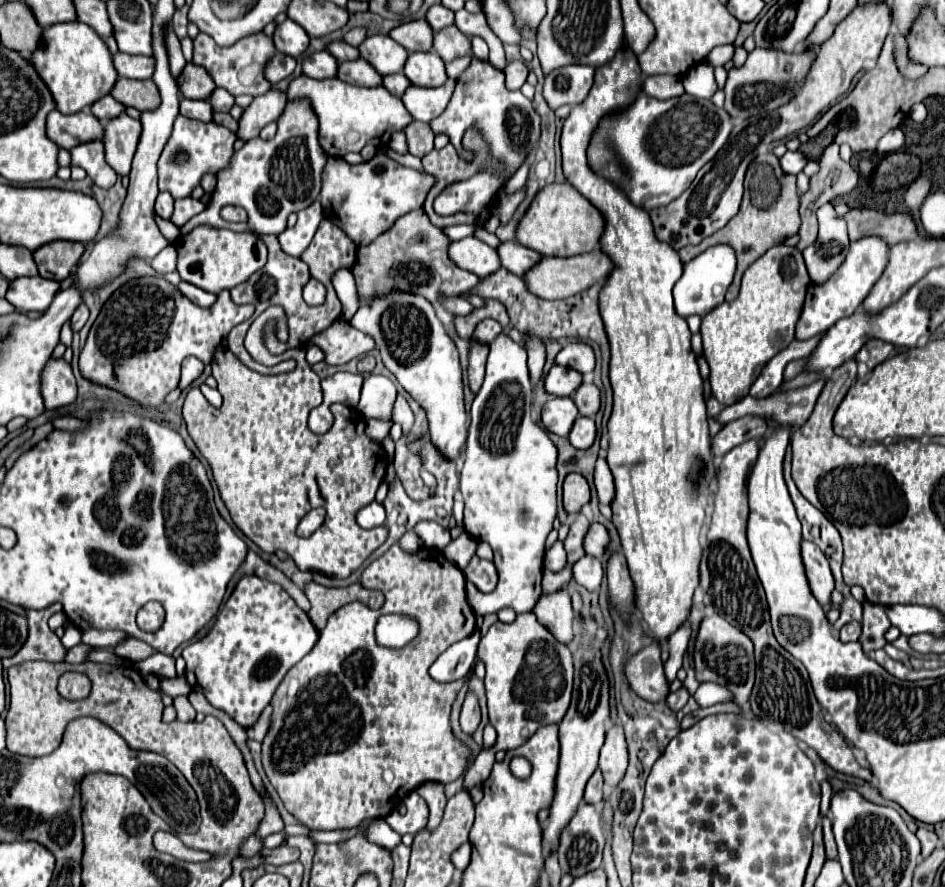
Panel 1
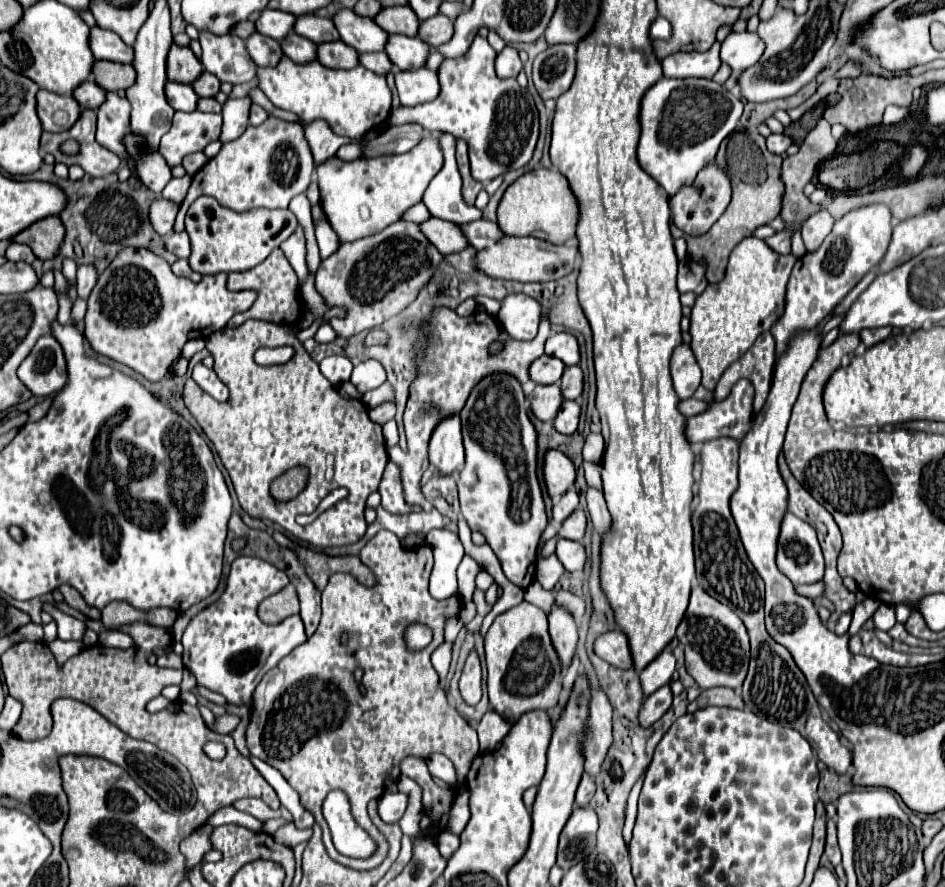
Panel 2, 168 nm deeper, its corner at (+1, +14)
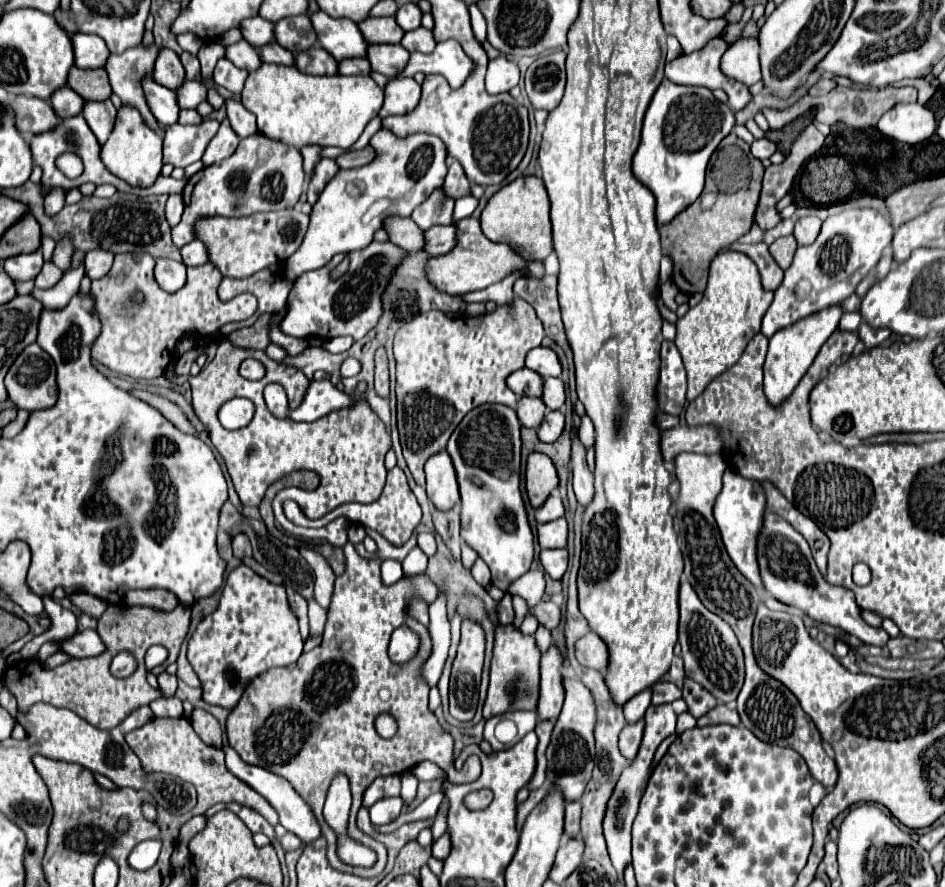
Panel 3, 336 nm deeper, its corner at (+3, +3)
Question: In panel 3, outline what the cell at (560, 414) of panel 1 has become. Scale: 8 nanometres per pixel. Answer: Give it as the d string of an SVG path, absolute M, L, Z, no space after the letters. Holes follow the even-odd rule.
M522 397L518 401L518 419L522 427L532 427L538 429L540 423L544 421L544 415L548 413L548 409L544 407L544 401L538 397Z

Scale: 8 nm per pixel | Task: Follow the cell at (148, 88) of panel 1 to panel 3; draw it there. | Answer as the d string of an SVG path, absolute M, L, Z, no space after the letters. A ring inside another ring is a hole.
M72 67L72 73L68 75L68 85L86 101L104 101L104 99L110 99L112 95L108 73L104 69Z

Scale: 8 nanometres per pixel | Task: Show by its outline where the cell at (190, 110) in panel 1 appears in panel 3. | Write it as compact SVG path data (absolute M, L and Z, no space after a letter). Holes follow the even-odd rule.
M152 77L144 79L144 95L150 105L150 111L158 119L160 125L168 127L178 121L180 105L176 103L176 93L172 89L166 89L162 85L156 85Z

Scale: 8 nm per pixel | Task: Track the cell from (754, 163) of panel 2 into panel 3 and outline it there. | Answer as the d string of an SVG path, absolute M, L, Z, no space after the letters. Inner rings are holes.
M730 133L716 149L716 159L712 161L710 175L718 187L714 205L704 207L700 197L696 203L692 203L692 207L680 211L680 215L676 215L670 223L660 225L662 253L674 259L672 279L678 285L678 289L688 295L704 291L708 283L708 267L712 259L724 247L728 247L730 243L746 235L746 231L754 225L754 215L762 191L764 165L756 157L752 157L748 143L744 143L740 137Z

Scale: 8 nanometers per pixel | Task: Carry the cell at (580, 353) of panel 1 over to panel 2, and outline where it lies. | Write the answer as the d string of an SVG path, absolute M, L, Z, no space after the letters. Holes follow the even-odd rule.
M560 332L560 334L552 334L546 340L546 350L548 356L554 356L558 360L562 360L566 366L578 364L580 362L580 352L578 352L578 342L572 334L568 332Z

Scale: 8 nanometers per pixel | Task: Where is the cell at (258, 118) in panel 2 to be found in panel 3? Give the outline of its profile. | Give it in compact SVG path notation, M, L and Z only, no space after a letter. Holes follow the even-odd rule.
M226 101L226 111L228 111L228 119L232 123L232 129L236 131L236 135L240 139L246 139L254 133L258 133L256 127L256 117L238 101Z

